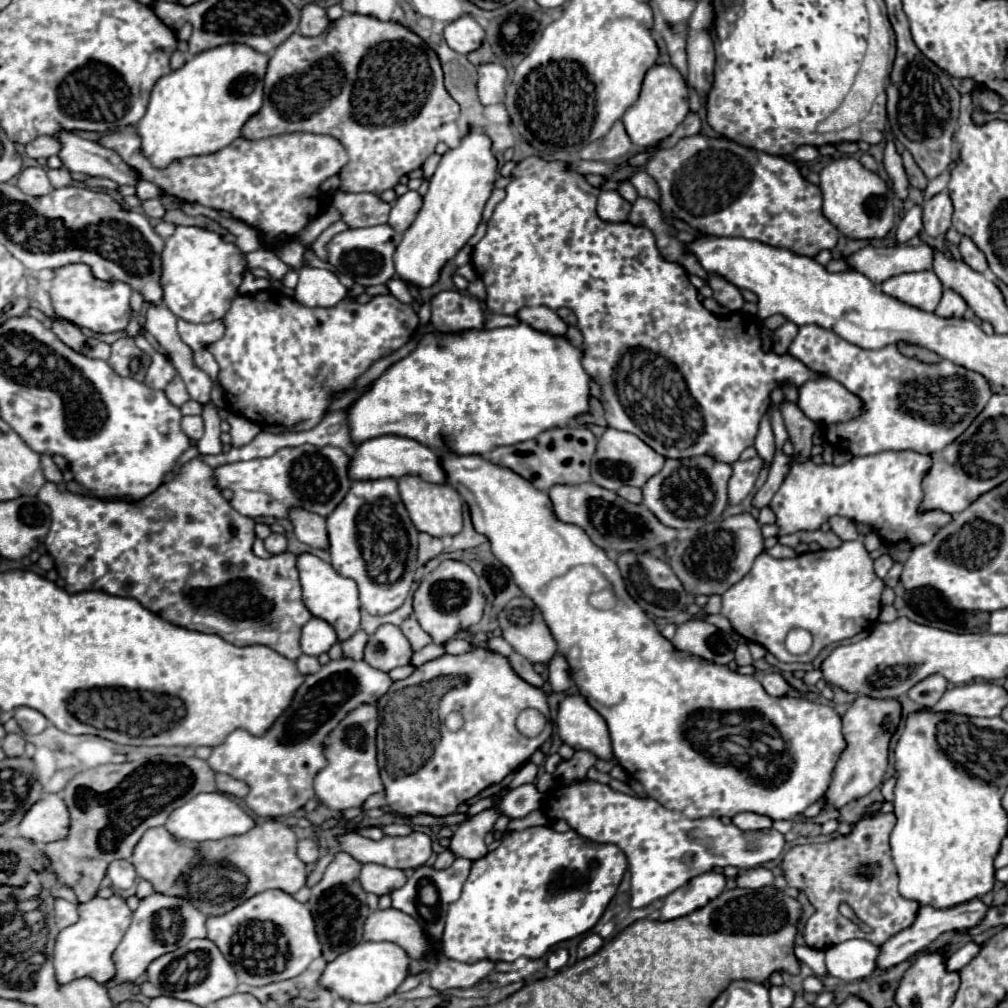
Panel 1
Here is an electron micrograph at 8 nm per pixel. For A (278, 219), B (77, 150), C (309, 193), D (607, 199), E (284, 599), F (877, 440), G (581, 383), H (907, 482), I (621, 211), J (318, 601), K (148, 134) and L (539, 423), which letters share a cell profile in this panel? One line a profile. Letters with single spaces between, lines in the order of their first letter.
A C
B
D I
E
F
G L
H
J
K

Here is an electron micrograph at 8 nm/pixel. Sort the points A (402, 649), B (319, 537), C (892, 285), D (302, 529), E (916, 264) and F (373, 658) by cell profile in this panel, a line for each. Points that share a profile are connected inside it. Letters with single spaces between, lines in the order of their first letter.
A F
B D
C
E

